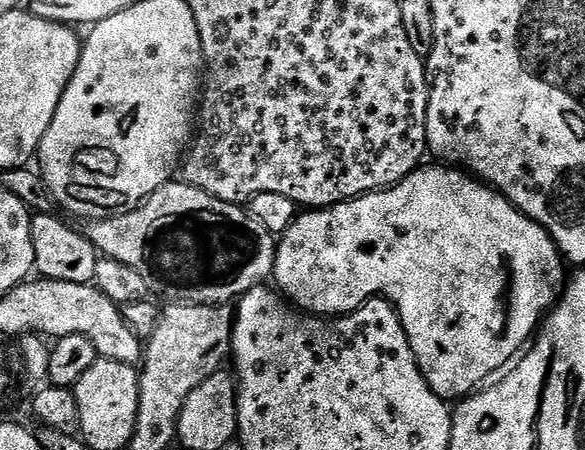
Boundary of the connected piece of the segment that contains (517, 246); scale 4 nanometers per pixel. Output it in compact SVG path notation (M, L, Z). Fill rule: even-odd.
M419 166L412 174L408 174L400 183L393 184L390 188L367 192L365 196L357 196L355 200L346 200L343 204L332 204L328 208L299 211L294 221L288 226L288 230L284 230L277 241L278 253L272 280L301 311L327 318L344 316L347 312L355 312L368 300L385 297L398 309L398 317L401 318L404 330L410 339L412 354L428 386L440 399L458 402L475 390L481 389L491 379L489 376L493 372L501 373L531 343L546 313L553 309L559 299L568 280L568 271L566 272L567 265L554 239L538 223L529 216L525 216L511 200L506 199L503 193L457 167L426 167Z

